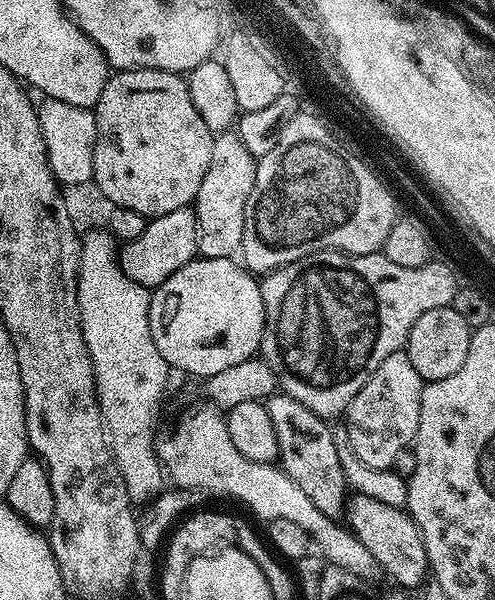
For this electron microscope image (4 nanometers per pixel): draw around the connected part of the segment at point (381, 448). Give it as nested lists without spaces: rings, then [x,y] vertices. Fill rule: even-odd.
[[[406,349],[393,352],[393,356],[385,356],[377,372],[365,380],[361,392],[353,396],[345,415],[347,443],[361,464],[369,464],[369,468],[392,469],[399,453],[414,443],[421,416],[421,392],[424,385]]]

